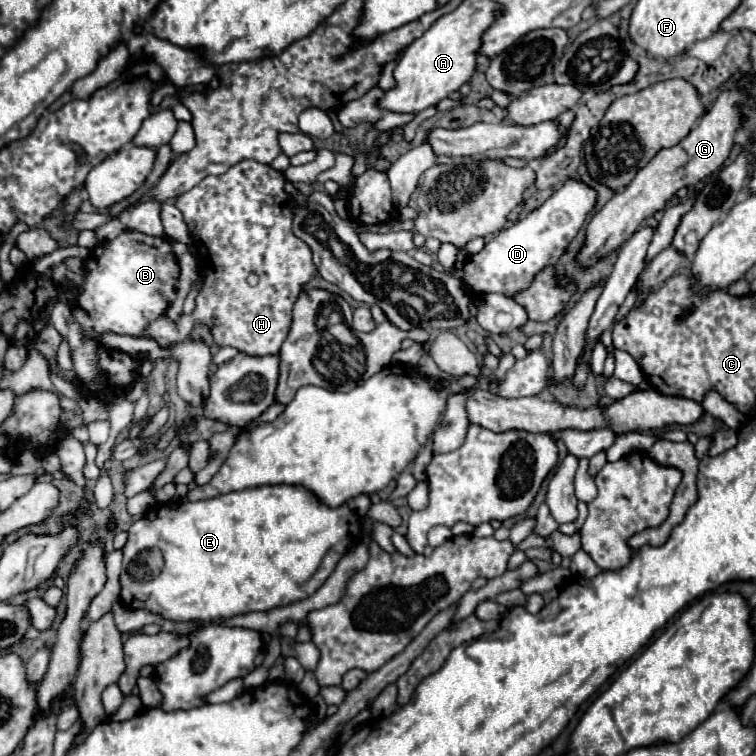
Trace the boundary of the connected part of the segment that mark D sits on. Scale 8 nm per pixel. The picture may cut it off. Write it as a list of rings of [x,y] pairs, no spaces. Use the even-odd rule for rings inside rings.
[[[567,180],[557,192],[553,192],[553,196],[549,200],[545,200],[537,210],[529,212],[525,218],[517,220],[515,224],[503,228],[491,242],[485,244],[485,248],[477,254],[471,254],[467,260],[465,260],[465,266],[463,266],[463,284],[467,286],[469,294],[471,296],[481,296],[481,294],[489,294],[489,292],[497,292],[497,294],[505,294],[509,298],[515,298],[519,292],[527,290],[535,276],[547,268],[547,266],[553,266],[559,256],[565,252],[567,244],[577,236],[579,228],[583,226],[589,210],[593,210],[595,206],[595,200],[597,200],[597,194],[595,190],[591,190],[587,184],[583,182],[577,182],[577,180]]]

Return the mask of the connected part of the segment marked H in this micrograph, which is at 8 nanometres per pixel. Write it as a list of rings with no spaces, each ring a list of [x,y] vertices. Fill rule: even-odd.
[[[243,160],[225,174],[207,176],[175,200],[175,206],[185,216],[193,244],[197,236],[203,288],[193,314],[183,314],[179,320],[159,316],[143,334],[181,342],[189,338],[197,322],[203,322],[211,328],[219,346],[233,346],[251,356],[279,354],[291,328],[291,308],[303,286],[317,272],[311,260],[311,248],[291,232],[291,206],[295,202],[285,194],[283,186],[283,172],[261,162]],[[249,272],[259,276],[255,286],[247,282]]]

